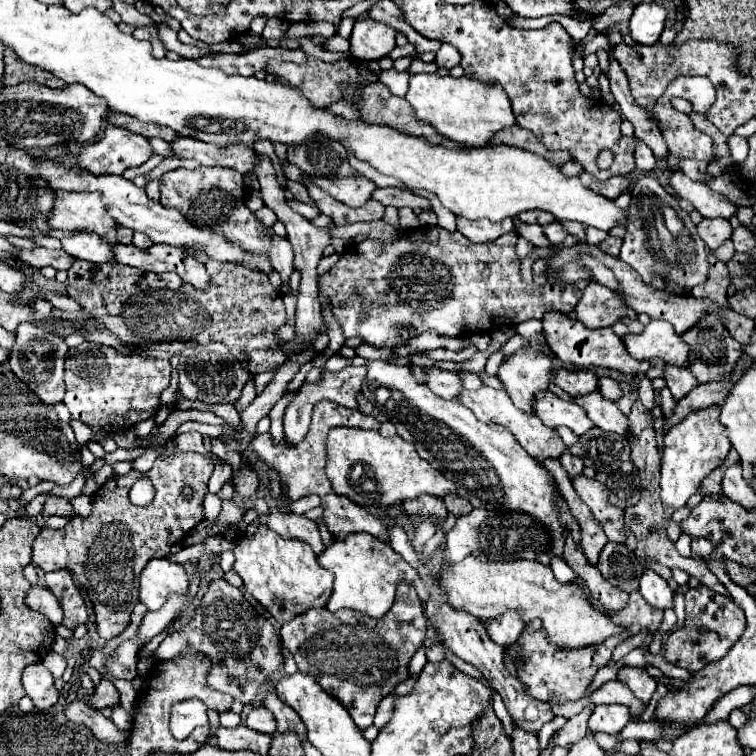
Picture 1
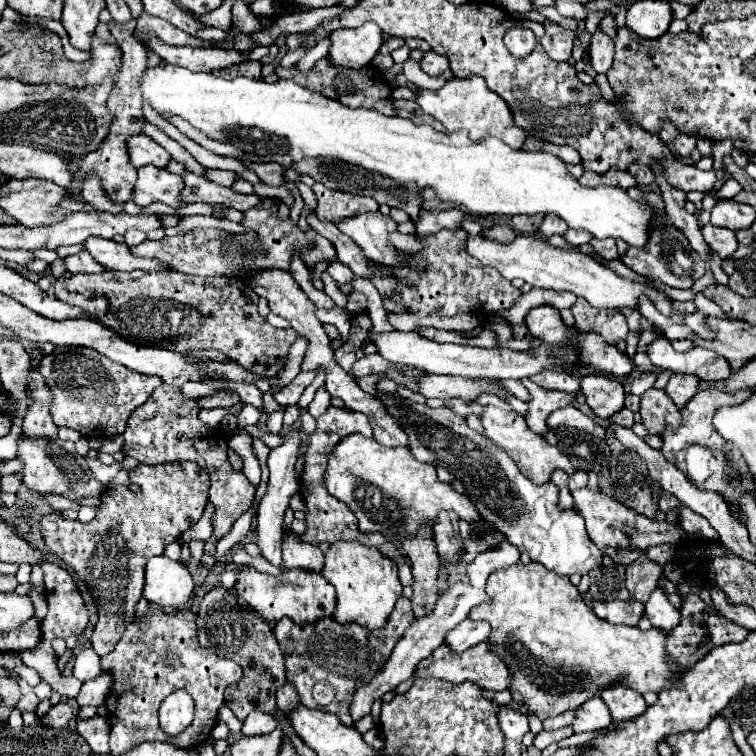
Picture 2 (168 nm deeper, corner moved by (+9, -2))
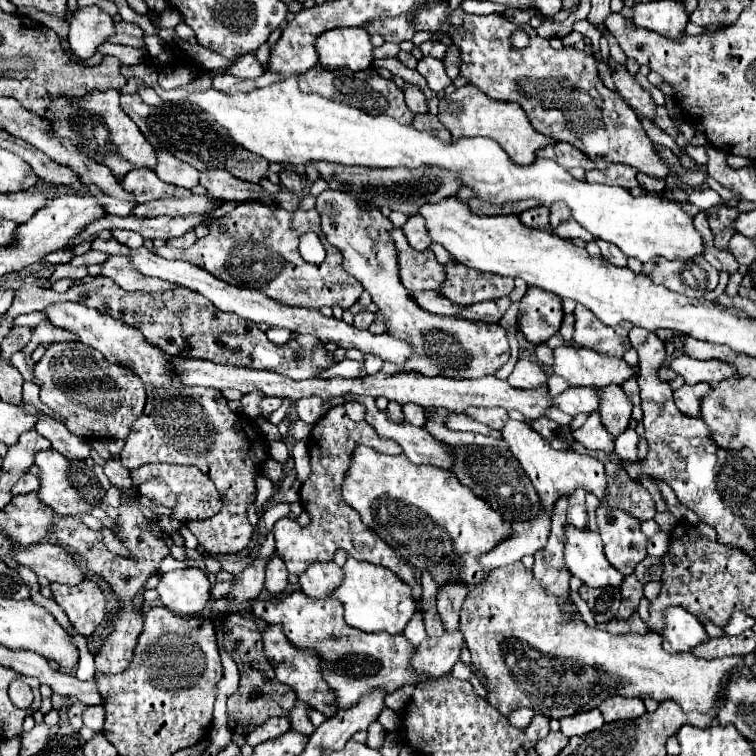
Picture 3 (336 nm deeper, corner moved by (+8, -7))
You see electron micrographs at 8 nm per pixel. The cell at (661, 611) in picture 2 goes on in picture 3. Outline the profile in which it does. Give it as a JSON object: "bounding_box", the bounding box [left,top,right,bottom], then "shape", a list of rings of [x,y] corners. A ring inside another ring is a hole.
{"bounding_box":[660,606,708,652],"shape":[[[678,606],[664,610],[664,628],[660,632],[662,646],[668,652],[690,652],[694,646],[708,638],[698,618]]]}

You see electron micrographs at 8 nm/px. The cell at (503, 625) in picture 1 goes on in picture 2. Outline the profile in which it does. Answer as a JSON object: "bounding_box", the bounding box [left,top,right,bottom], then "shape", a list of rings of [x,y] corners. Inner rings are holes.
{"bounding_box":[445,619,491,653],"shape":[[[465,619],[465,621],[461,621],[461,625],[457,625],[455,629],[449,629],[449,633],[445,633],[445,645],[451,647],[455,653],[461,653],[481,641],[487,641],[489,631],[491,631],[491,627],[485,621]]]}

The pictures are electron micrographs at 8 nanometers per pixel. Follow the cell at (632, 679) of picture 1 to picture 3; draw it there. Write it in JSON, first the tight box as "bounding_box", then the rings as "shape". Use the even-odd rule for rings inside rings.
{"bounding_box":[598,696,646,722],"shape":[[[610,696],[598,708],[600,708],[606,722],[632,720],[632,718],[638,718],[646,712],[644,702],[640,698],[624,698],[624,696]]]}

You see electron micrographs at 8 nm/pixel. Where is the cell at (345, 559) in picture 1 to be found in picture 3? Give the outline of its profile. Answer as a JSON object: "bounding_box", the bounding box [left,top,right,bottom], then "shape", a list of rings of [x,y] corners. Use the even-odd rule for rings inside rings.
{"bounding_box":[332,556,416,634],"shape":[[[350,556],[346,558],[342,572],[342,584],[332,592],[332,596],[344,604],[346,624],[364,632],[400,634],[416,610],[410,588],[392,570],[370,562],[358,562]]]}

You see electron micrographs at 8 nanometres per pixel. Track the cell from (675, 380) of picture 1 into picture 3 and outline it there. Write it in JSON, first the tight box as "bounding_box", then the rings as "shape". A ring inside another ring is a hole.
{"bounding_box":[674,384,710,418],"shape":[[[684,384],[682,388],[674,390],[674,400],[676,400],[678,410],[690,418],[696,418],[702,394],[706,394],[708,390],[710,390],[710,386],[706,386],[706,384],[692,384],[692,386]]]}

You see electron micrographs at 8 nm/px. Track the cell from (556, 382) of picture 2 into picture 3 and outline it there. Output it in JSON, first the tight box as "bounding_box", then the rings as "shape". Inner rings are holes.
{"bounding_box":[508,358,548,390],"shape":[[[526,358],[518,360],[514,366],[514,372],[508,376],[510,386],[522,388],[522,390],[534,390],[548,382],[548,376],[542,372],[542,368],[536,362],[530,362]]]}

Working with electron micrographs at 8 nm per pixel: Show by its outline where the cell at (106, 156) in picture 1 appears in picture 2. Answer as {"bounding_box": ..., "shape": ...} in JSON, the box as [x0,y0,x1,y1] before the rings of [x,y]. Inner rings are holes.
{"bounding_box":[127,135,169,169],"shape":[[[135,135],[129,139],[127,143],[129,147],[129,157],[131,157],[131,163],[135,167],[143,167],[143,165],[155,165],[159,169],[165,169],[169,165],[169,153],[157,145],[157,141],[149,139],[149,137],[143,137],[143,135]]]}

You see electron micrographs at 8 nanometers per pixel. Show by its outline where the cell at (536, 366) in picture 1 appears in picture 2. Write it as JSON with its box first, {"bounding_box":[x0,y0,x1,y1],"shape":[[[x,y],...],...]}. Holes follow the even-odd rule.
{"bounding_box":[521,379,577,435],"shape":[[[521,379],[521,383],[529,389],[533,399],[527,403],[529,405],[529,415],[525,417],[529,429],[537,435],[545,435],[547,431],[547,417],[553,413],[553,409],[563,407],[567,403],[573,403],[577,399],[577,393],[561,393],[561,391],[547,391],[535,385],[529,379]]]}

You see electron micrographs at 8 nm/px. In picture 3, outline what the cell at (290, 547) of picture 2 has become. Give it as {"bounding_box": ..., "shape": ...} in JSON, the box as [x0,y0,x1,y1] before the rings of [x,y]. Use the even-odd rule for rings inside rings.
{"bounding_box":[300,562,342,598],"shape":[[[312,562],[304,574],[300,574],[300,588],[314,598],[326,598],[334,588],[338,588],[338,582],[342,582],[342,570],[334,562]]]}

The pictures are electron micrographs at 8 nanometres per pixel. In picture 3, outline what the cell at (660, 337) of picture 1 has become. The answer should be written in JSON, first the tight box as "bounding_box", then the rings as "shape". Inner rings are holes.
{"bounding_box":[668,356,736,388],"shape":[[[678,356],[668,362],[668,368],[684,378],[686,384],[706,382],[716,388],[720,382],[734,376],[736,370],[720,360],[696,360],[690,356]]]}

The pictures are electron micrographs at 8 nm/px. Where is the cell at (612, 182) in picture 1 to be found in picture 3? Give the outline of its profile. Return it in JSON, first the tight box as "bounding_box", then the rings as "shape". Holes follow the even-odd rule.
{"bounding_box":[586,166,638,190],"shape":[[[610,166],[606,170],[588,170],[586,172],[586,182],[590,184],[610,184],[610,186],[622,186],[626,190],[638,186],[636,182],[636,174],[638,170],[634,170],[632,166]]]}

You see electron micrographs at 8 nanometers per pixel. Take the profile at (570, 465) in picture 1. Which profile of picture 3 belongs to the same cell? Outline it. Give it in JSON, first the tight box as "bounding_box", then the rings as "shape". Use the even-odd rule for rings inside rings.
{"bounding_box":[532,496,572,606],"shape":[[[566,496],[558,498],[552,510],[552,530],[548,544],[542,550],[538,550],[538,554],[534,554],[536,564],[532,568],[538,582],[542,582],[542,586],[550,590],[550,594],[562,598],[562,606],[568,606],[568,602],[572,602],[572,598],[568,598],[570,572],[562,562],[562,526],[566,524],[566,508],[568,508],[568,498]]]}

